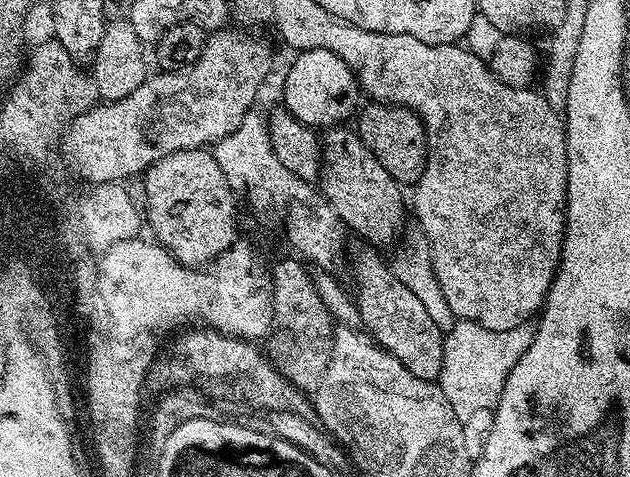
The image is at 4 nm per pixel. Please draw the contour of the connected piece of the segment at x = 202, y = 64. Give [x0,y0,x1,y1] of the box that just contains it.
[68,30,272,185]

